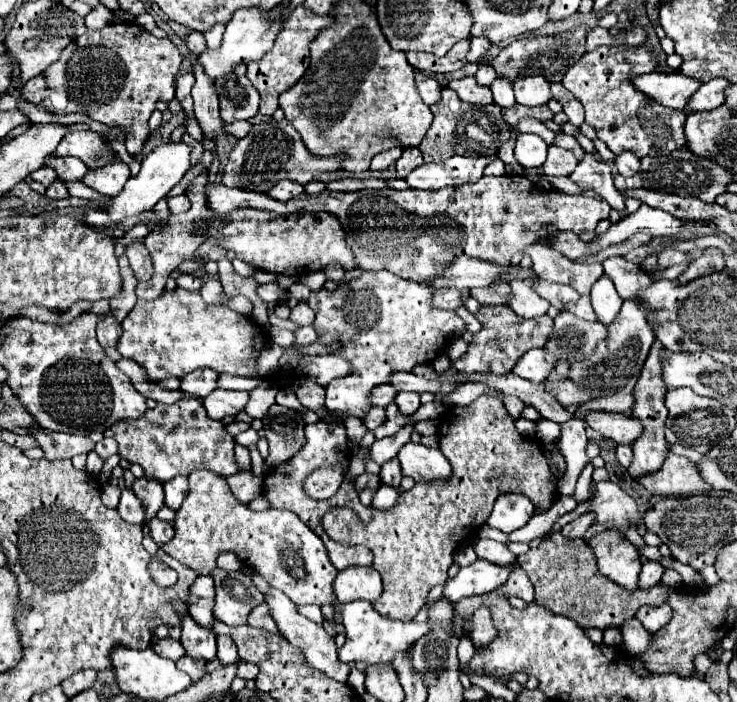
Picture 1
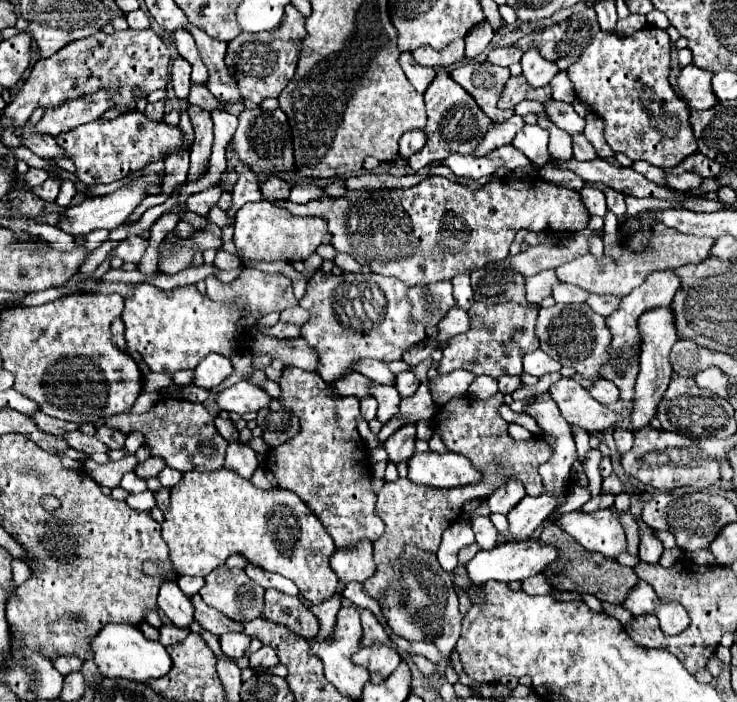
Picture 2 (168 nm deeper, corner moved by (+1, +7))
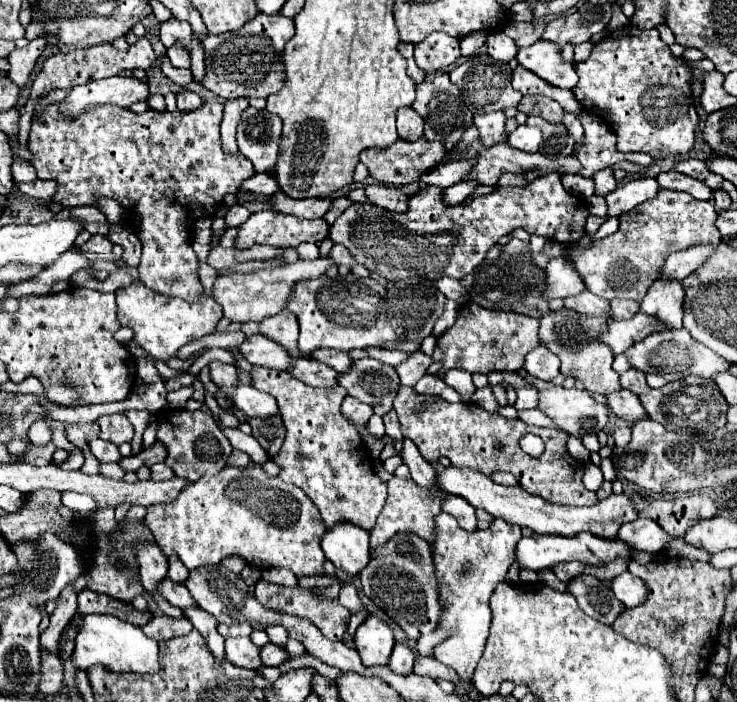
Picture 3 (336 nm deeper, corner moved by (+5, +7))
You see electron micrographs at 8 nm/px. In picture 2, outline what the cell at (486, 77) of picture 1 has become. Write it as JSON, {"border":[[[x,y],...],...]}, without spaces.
{"border":[[[498,47],[498,49],[492,49],[488,53],[488,61],[492,65],[502,65],[502,67],[508,67],[512,63],[518,63],[522,59],[524,51],[520,51],[518,47]]]}

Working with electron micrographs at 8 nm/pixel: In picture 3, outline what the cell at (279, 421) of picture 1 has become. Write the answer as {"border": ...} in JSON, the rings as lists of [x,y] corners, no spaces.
{"border":[[[272,415],[266,419],[248,419],[248,423],[252,425],[252,435],[258,439],[258,443],[264,447],[264,451],[274,457],[280,451],[280,445],[284,441],[286,429],[282,423],[280,415]]]}

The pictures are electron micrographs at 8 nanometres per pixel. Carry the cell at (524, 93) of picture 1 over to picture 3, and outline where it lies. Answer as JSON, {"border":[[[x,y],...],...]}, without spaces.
{"border":[[[536,41],[530,47],[522,47],[516,59],[524,69],[536,73],[540,79],[560,89],[572,89],[578,83],[574,65],[564,63],[560,49],[548,41]]]}

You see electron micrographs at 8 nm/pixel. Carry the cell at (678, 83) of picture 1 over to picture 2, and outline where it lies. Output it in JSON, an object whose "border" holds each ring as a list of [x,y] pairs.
{"border":[[[696,65],[684,67],[678,77],[678,95],[686,99],[692,109],[704,111],[714,107],[718,101],[712,91],[712,75],[712,71],[704,71]]]}

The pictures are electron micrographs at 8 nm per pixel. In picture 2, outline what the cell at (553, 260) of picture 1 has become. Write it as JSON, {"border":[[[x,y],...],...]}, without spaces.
{"border":[[[642,211],[638,221],[640,221],[640,229],[638,233],[634,233],[628,241],[628,249],[622,249],[622,255],[618,261],[614,261],[612,257],[604,255],[600,261],[588,253],[588,255],[580,255],[576,259],[572,259],[566,265],[560,265],[556,269],[556,275],[560,281],[578,285],[582,289],[586,289],[588,293],[596,293],[596,295],[618,295],[624,297],[628,295],[628,291],[640,287],[640,283],[644,283],[644,279],[654,273],[654,271],[666,271],[666,269],[676,269],[688,263],[700,263],[702,259],[706,259],[710,255],[710,249],[714,245],[714,239],[708,237],[692,237],[692,235],[684,235],[676,229],[664,227],[664,223],[656,221],[656,211]]]}

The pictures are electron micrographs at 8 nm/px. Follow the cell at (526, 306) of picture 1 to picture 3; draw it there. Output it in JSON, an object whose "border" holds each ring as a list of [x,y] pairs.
{"border":[[[564,257],[552,259],[544,271],[546,271],[546,287],[542,289],[544,299],[552,299],[552,297],[564,299],[568,295],[578,295],[580,291],[584,291],[584,283],[580,275],[572,271],[572,265],[568,259]]]}

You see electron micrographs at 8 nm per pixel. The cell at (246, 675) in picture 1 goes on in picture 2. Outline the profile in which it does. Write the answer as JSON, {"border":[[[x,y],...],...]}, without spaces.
{"border":[[[260,647],[258,651],[254,651],[250,657],[250,667],[256,669],[256,667],[274,667],[278,665],[278,655],[276,655],[276,649],[272,647]]]}

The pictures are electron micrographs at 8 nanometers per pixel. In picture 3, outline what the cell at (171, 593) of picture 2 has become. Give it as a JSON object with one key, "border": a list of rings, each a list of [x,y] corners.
{"border":[[[140,547],[140,579],[148,593],[158,593],[158,585],[168,577],[168,561],[160,547]]]}

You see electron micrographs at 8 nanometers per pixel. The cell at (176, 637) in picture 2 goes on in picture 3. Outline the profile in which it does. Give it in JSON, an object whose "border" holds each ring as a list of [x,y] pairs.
{"border":[[[160,615],[160,617],[152,617],[144,627],[142,631],[152,637],[152,639],[158,639],[158,641],[168,641],[168,639],[174,639],[174,637],[182,637],[182,635],[188,635],[192,631],[192,623],[182,617],[182,619],[172,619],[168,615]]]}

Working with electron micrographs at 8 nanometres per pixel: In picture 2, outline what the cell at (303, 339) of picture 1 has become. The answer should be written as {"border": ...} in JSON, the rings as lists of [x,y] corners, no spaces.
{"border":[[[278,321],[276,325],[272,325],[272,327],[268,329],[268,333],[270,333],[272,337],[278,337],[278,339],[292,339],[292,337],[300,337],[300,327],[292,325],[292,323],[282,323],[282,321]]]}

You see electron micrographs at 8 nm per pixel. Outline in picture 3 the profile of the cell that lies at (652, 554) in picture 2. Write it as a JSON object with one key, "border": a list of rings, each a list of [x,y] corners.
{"border":[[[638,517],[636,521],[624,523],[624,527],[620,527],[618,539],[622,539],[624,543],[628,543],[630,547],[634,547],[638,551],[660,553],[672,537],[666,535],[666,531],[652,519]]]}

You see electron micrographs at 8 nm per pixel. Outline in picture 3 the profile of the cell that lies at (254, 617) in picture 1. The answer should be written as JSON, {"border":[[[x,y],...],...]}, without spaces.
{"border":[[[258,581],[256,583],[256,589],[254,589],[254,595],[256,599],[272,609],[272,611],[282,611],[282,613],[288,613],[288,615],[294,615],[294,617],[302,617],[302,619],[310,619],[320,631],[324,637],[332,639],[332,641],[340,641],[342,635],[344,635],[344,629],[346,629],[346,623],[350,619],[350,613],[346,611],[346,607],[342,607],[338,601],[322,601],[318,597],[312,595],[310,589],[300,589],[300,587],[282,587],[282,585],[274,585],[274,583],[268,583],[268,581]]]}

